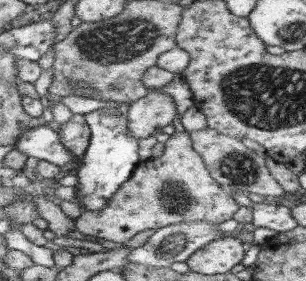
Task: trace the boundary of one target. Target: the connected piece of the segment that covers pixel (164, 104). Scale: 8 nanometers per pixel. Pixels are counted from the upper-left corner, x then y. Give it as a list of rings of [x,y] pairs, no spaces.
[[[154,89],[144,98],[131,103],[127,115],[128,130],[139,140],[154,136],[160,132],[158,128],[172,124],[178,116],[178,108],[172,96],[164,94],[163,89]]]

